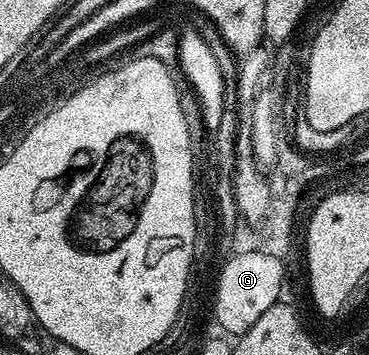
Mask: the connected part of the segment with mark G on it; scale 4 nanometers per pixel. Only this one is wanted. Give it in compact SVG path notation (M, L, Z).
M236 252L221 267L217 275L217 292L213 295L213 315L229 337L239 337L267 313L282 298L281 286L287 273L272 257L262 252Z

